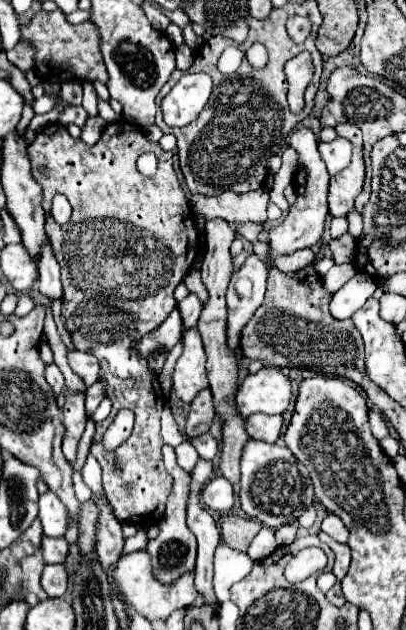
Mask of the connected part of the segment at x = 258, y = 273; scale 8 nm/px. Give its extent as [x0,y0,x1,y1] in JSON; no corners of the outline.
[227,255,271,363]

